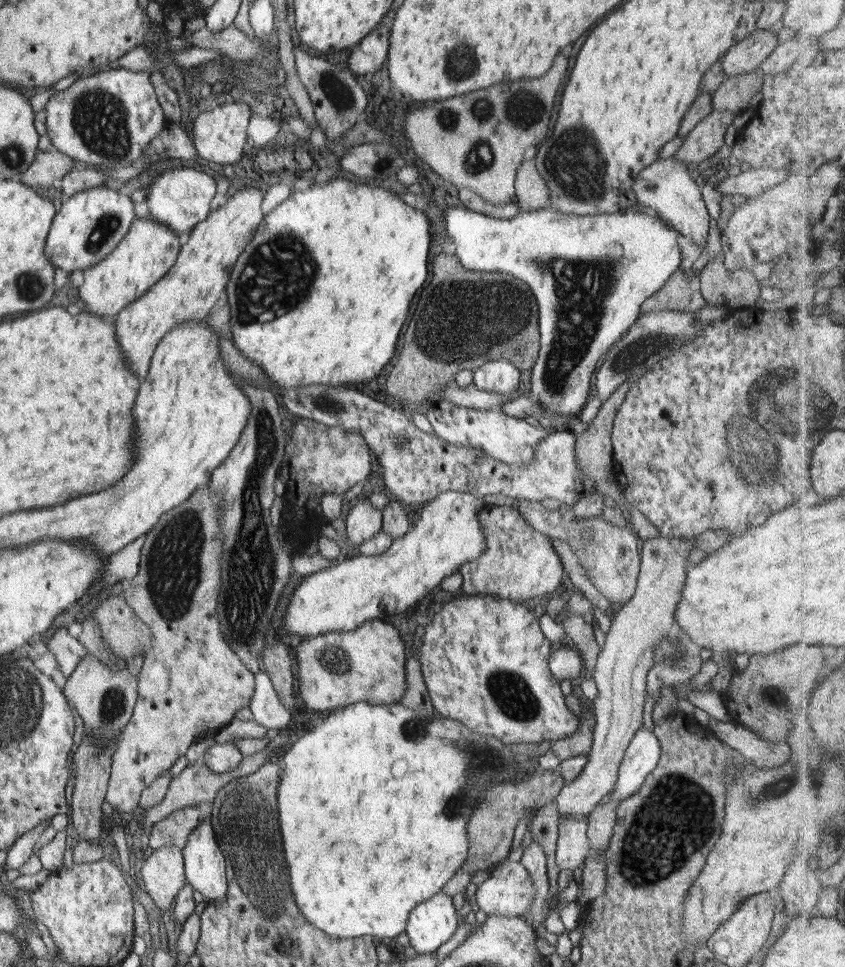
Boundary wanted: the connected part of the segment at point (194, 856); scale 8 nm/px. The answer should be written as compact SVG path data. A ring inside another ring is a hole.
M211 814L188 835L182 849L185 880L203 898L216 900L227 894L227 870L211 823Z

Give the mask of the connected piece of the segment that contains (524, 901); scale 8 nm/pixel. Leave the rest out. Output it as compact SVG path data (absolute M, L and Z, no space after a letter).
M504 861L498 865L490 877L478 884L475 897L479 910L483 910L487 915L504 915L507 917L518 916L529 910L529 906L535 898L533 878L530 878L528 869L519 861Z

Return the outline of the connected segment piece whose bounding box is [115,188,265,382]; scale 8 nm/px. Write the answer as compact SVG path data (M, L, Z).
M244 188L228 198L226 205L210 213L202 223L199 223L183 240L181 250L178 254L177 262L154 286L145 292L141 298L131 302L124 307L115 317L116 340L125 356L125 362L128 362L127 368L135 375L140 382L146 378L149 373L149 363L152 360L154 351L158 343L164 338L164 335L172 331L174 327L182 323L200 323L206 320L210 310L220 298L220 294L227 288L229 274L233 266L242 255L245 247L251 242L252 237L262 223L262 202L265 194L258 188Z

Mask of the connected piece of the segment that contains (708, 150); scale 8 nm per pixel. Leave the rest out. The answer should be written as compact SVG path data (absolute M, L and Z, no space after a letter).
M712 110L686 136L676 154L677 160L685 164L700 164L704 159L714 155L725 144L724 134L732 124L737 111Z

